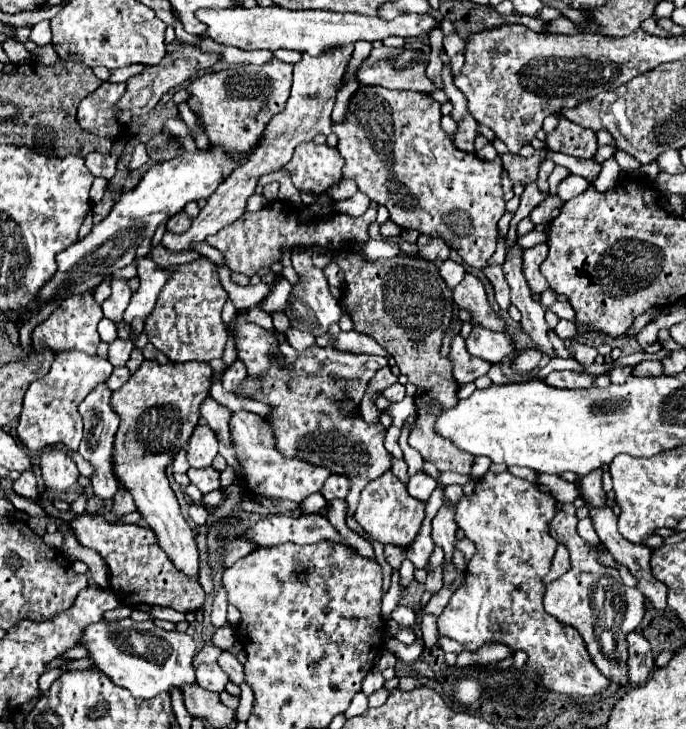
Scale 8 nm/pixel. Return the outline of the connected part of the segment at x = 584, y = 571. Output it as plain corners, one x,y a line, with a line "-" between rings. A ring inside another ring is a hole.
556,505
556,517
550,525
550,535
558,541
564,543
570,549
570,561
572,569
564,573
560,579
554,583
546,585
544,593
544,609
554,615
560,623
572,625
580,631
582,639
586,641
586,647
592,655
592,661
596,667
602,671
602,675
610,677
612,681
626,685
628,675
626,675
626,659
628,659
628,643
626,635
632,633
642,617
644,617
644,595
636,587
626,587
620,579
620,573
616,569
606,569
604,565
598,563
594,547
586,545
580,535
576,533
576,507
574,505
-
604,577
604,581
600,581
-
606,635
606,643
604,643
-
612,639
612,647
610,641

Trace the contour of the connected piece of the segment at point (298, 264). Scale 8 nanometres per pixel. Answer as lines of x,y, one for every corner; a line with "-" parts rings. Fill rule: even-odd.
298,247
292,251
292,267
296,269
300,283
294,285
292,289
292,297
288,299
288,307
284,309
284,313
288,315
292,327
300,329
300,331
308,331
314,337
318,335
326,335
332,323
338,323
340,317
344,315
342,305
338,299
334,299
328,291
328,283
324,279
322,269
312,265
312,249
310,247

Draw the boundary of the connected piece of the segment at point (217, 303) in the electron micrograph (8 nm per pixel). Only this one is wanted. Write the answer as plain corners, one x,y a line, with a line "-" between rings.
206,257
200,261
184,263
170,277
162,293
158,295
154,311
144,321
144,331
148,333
148,341
168,355
172,363
186,361
212,361
220,359
224,345
228,341
226,325
220,317
224,301
228,293
220,285
216,265

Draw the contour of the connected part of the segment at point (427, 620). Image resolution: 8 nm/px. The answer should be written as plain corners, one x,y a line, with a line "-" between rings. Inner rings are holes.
424,615
424,619
422,619
422,639
424,639
424,645
428,649
438,643
438,631
436,631
436,617
434,615

